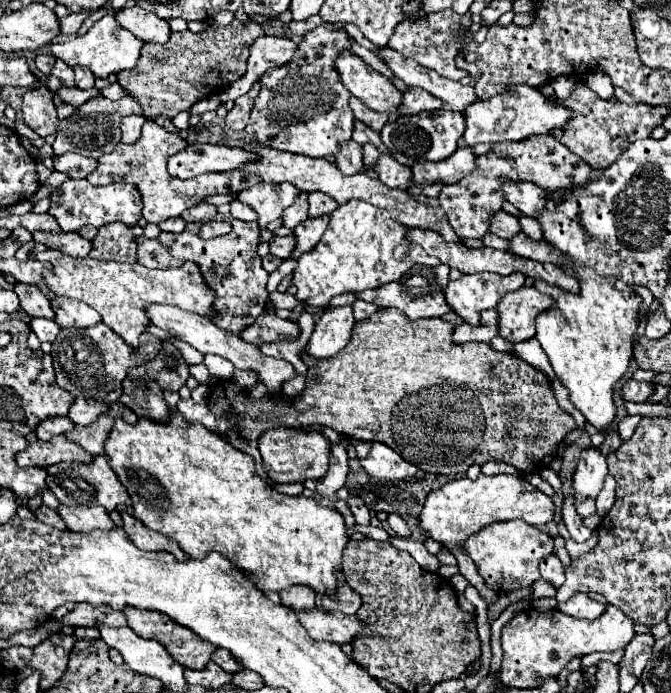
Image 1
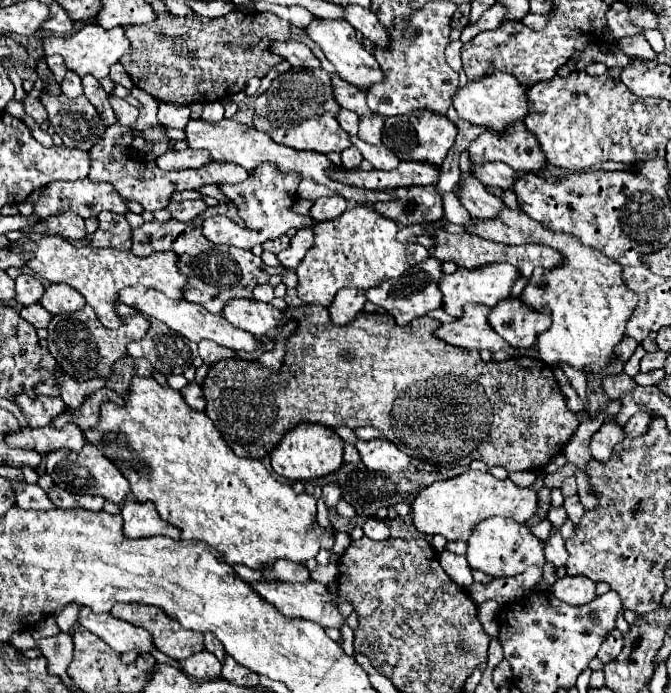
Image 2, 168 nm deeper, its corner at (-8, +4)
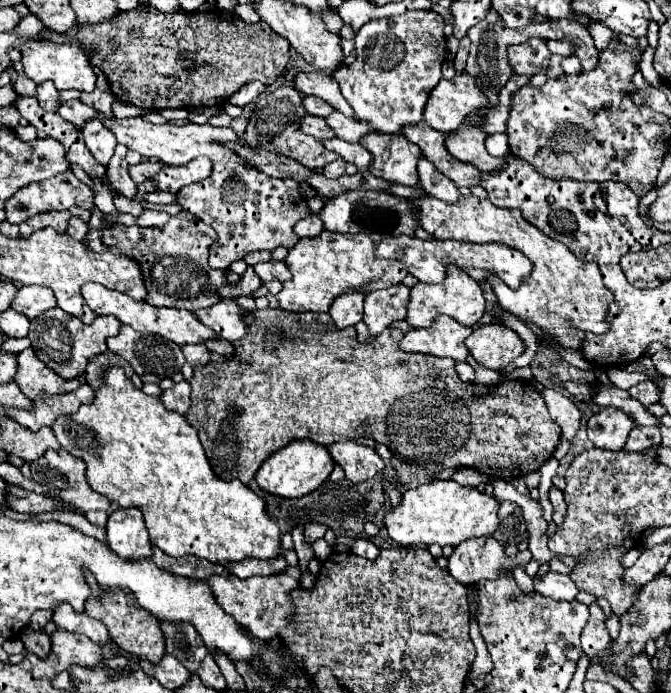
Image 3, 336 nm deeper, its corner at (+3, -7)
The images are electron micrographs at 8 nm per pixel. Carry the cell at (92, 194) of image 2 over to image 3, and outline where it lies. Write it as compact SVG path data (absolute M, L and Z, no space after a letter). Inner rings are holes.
M72 170L70 172L64 172L60 176L54 176L54 178L48 178L48 180L42 180L42 182L36 182L36 184L30 184L26 188L22 188L20 192L16 192L4 212L6 212L6 220L10 224L22 224L24 220L40 214L40 212L52 212L52 210L58 210L58 212L64 212L64 210L70 210L70 208L86 208L86 210L94 210L96 204L94 204L94 196L92 196L92 190L82 184L74 174Z

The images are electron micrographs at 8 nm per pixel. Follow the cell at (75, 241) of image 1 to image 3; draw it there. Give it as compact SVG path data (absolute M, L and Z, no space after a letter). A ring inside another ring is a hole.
M44 212L40 216L34 216L30 220L26 220L24 224L20 224L20 236L22 238L28 238L32 236L34 232L42 230L42 228L54 228L56 232L64 234L66 228L68 228L68 220L70 220L70 212Z

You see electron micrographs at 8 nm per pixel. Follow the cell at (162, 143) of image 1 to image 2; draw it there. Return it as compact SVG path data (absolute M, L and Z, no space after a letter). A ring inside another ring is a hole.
M113 125L109 127L103 137L91 147L89 157L91 157L91 169L89 169L89 179L99 183L111 183L115 187L117 193L121 193L125 199L129 201L137 201L143 209L147 211L157 211L157 209L165 209L169 205L169 195L175 191L183 191L183 189L197 189L201 185L217 185L219 181L229 181L229 183L239 183L243 181L243 177L249 175L247 169L231 163L231 161L209 161L199 169L185 169L185 171L161 171L155 165L155 157L159 157L159 153L169 149L169 139L163 137L163 125L157 125L153 129L149 129L145 135L141 135L143 139L153 141L153 153L145 155L133 147L129 149L119 149L115 145L115 137L123 135L123 133L131 133L131 129L123 127L123 125Z

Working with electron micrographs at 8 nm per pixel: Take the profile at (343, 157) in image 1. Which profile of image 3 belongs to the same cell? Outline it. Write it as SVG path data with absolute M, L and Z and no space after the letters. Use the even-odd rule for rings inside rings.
M336 158L334 162L330 162L330 164L326 164L326 166L324 166L324 176L328 176L328 178L344 176L344 174L346 174L346 172L344 172L344 168L346 168L346 162L344 162L344 160L340 160L340 158Z

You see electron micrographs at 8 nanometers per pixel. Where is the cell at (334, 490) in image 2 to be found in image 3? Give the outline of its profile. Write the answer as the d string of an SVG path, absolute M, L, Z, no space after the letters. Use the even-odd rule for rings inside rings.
M308 522L308 524L304 526L304 534L306 534L306 542L308 542L308 544L312 544L312 542L314 542L314 540L318 540L318 538L322 538L322 536L324 536L324 532L326 532L324 524Z

